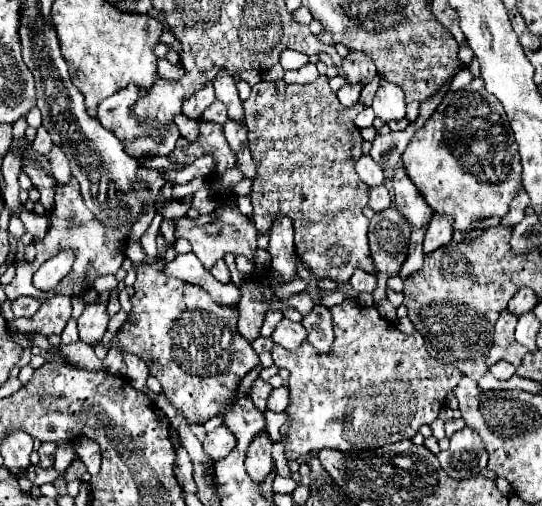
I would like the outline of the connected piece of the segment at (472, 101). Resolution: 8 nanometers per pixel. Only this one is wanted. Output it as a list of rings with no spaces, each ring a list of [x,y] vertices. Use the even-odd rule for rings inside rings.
[[[479,79],[443,97],[435,113],[407,145],[403,165],[429,207],[439,215],[449,215],[455,231],[463,233],[477,219],[507,215],[509,203],[523,189],[519,153],[507,115]]]

